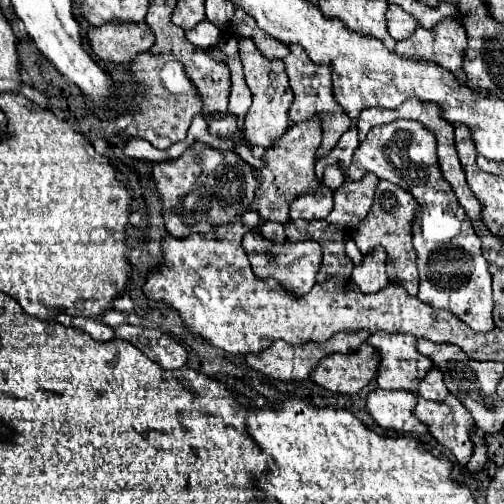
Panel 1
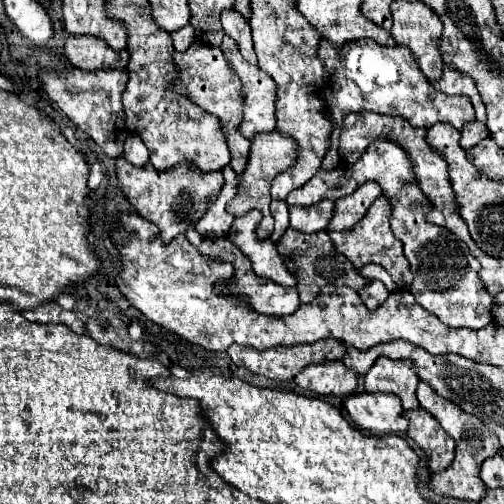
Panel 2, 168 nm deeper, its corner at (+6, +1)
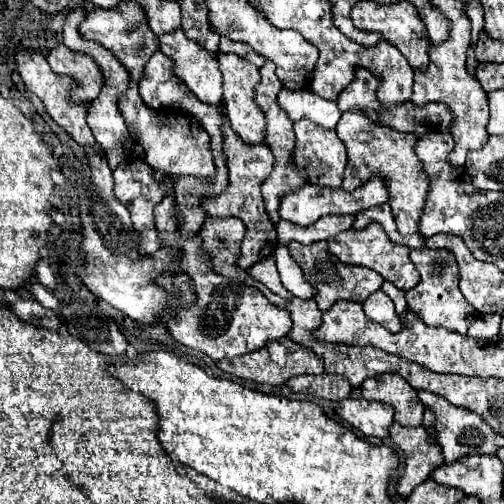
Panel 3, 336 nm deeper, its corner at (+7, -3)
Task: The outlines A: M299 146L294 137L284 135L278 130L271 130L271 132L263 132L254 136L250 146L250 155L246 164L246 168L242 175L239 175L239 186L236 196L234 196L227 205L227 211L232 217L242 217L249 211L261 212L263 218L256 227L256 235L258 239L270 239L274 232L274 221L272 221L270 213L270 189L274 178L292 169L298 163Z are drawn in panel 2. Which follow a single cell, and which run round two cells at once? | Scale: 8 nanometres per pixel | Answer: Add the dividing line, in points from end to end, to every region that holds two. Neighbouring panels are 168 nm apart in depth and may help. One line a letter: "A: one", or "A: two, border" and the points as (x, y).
A: one

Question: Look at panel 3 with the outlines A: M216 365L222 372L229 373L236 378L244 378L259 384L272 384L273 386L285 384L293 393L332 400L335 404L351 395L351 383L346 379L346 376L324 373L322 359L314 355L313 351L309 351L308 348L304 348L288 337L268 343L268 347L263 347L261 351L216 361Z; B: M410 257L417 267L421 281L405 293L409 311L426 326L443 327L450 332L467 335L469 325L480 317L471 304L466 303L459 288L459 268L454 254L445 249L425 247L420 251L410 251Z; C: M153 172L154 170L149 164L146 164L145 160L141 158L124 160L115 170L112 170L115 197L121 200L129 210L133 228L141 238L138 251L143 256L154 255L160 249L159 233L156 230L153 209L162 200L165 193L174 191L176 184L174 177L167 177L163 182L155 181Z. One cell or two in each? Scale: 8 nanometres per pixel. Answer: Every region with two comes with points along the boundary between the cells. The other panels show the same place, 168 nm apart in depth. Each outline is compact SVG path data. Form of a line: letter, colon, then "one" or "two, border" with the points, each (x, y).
A: two, border (323, 373), (292, 375), (283, 383)
B: one
C: one

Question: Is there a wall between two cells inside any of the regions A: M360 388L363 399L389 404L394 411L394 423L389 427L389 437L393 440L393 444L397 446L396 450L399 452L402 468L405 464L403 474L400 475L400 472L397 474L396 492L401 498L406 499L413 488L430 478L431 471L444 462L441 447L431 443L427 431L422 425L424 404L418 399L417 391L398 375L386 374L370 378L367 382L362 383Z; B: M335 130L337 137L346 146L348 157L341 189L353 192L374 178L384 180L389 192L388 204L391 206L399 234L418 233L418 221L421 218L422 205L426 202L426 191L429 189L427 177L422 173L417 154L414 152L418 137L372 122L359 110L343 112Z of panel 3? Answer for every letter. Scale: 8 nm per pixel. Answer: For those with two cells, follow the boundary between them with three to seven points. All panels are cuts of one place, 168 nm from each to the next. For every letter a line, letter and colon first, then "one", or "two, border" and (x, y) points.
A: two, border (394, 423), (398, 423), (401, 426), (422, 425)
B: one

